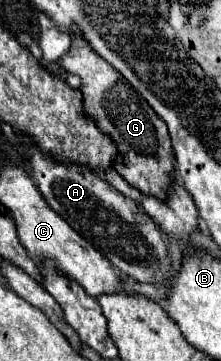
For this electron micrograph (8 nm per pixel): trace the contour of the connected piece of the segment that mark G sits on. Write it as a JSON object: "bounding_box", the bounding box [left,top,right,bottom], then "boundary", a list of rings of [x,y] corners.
{"bounding_box":[59,26,173,198],"boundary":[[[71,26],[71,48],[59,58],[59,66],[81,78],[83,112],[99,126],[99,130],[113,138],[117,146],[117,158],[111,164],[129,186],[135,186],[143,194],[153,194],[155,198],[165,198],[165,190],[173,182],[173,148],[167,126],[157,118],[153,108],[137,94],[137,90],[103,58],[99,58],[77,26]]]}

